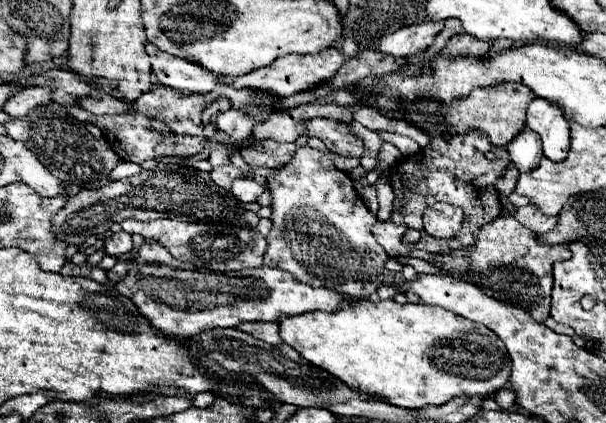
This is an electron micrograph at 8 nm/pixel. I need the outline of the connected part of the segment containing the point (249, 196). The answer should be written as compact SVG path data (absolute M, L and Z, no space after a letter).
M235 179L233 181L233 189L231 189L233 197L237 201L245 201L245 203L247 201L257 201L263 191L265 189L257 181L253 181L253 179Z

